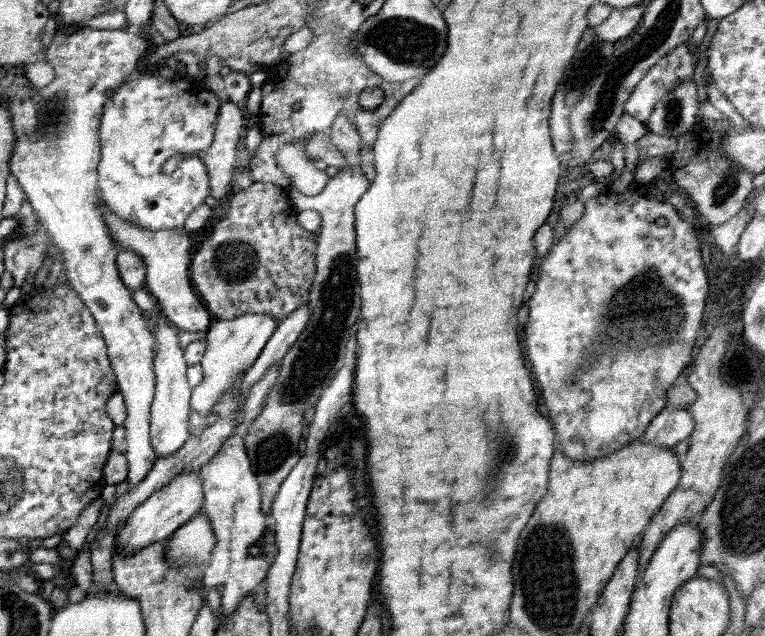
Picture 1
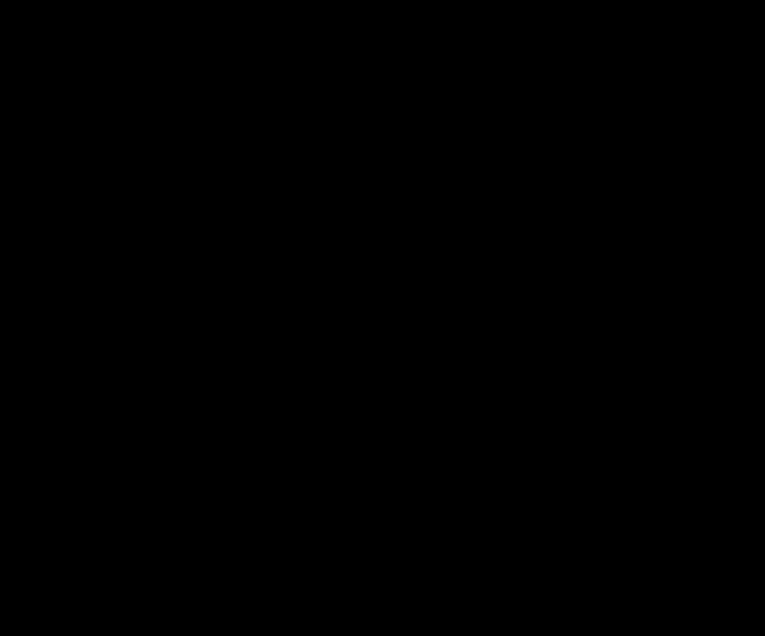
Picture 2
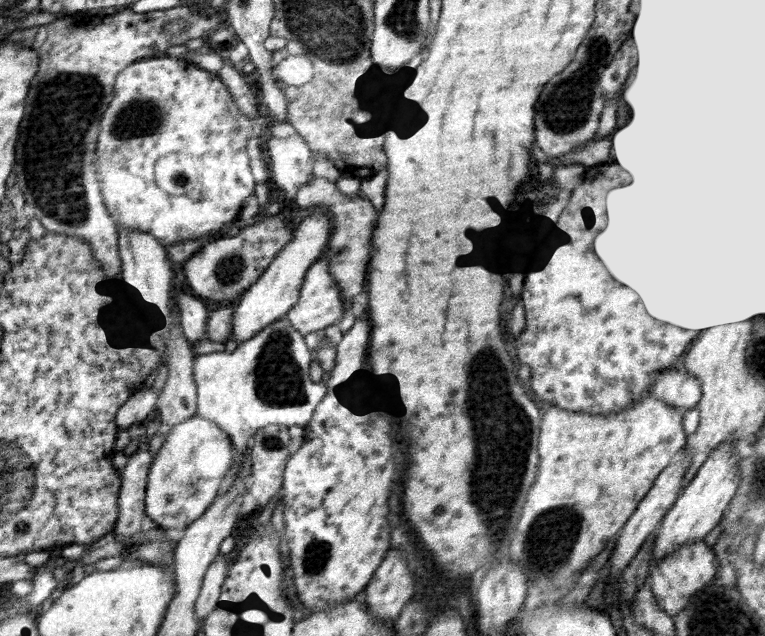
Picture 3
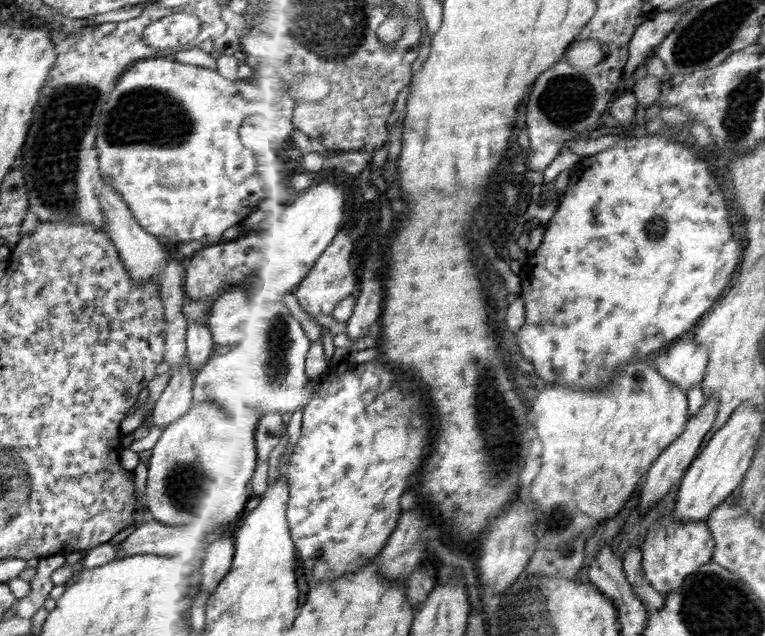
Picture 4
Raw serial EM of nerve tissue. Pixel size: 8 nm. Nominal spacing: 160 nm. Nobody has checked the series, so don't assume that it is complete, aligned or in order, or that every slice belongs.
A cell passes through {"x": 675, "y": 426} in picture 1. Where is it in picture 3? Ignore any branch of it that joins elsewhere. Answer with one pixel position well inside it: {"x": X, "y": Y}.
{"x": 675, "y": 387}

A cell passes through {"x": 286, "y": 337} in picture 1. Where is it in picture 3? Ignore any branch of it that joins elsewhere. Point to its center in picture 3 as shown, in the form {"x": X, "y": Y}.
{"x": 322, "y": 302}

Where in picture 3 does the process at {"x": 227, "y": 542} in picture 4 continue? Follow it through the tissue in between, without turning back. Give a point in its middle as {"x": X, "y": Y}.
{"x": 218, "y": 573}

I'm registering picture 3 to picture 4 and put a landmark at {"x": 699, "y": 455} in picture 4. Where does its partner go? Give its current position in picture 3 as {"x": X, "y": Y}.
{"x": 698, "y": 460}

